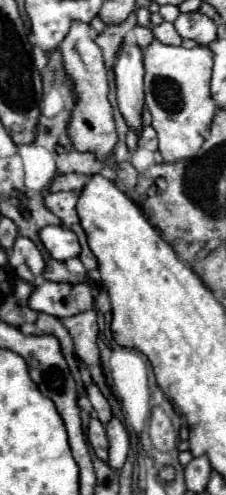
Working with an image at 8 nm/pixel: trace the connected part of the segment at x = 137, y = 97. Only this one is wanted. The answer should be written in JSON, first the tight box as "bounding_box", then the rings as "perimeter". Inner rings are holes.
{"bounding_box":[114,48,144,132],"perimeter":[[[122,48],[114,66],[116,88],[118,88],[118,108],[130,128],[140,132],[142,128],[142,110],[144,110],[144,68],[142,68],[142,50]]]}

